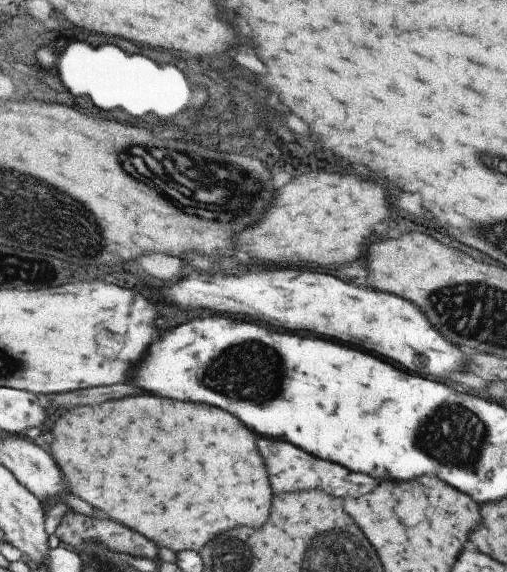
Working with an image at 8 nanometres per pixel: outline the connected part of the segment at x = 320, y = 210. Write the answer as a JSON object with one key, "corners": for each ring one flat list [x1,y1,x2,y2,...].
{"corners":[[316,170,296,176,292,182,282,186,280,198,276,190,276,202,264,214,264,228,260,222,258,226,240,232,236,244,238,250,246,250,248,256,274,264,348,264,362,256,370,244,370,236,374,234,374,224,386,222,388,216,390,200,384,186,352,174]]}

